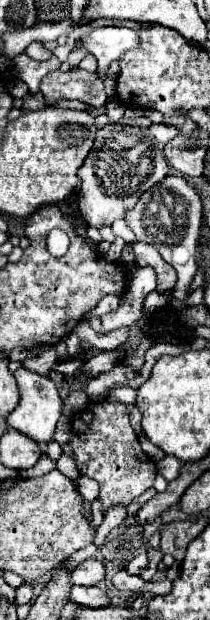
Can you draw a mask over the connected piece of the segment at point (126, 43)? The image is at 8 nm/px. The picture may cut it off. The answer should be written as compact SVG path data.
M104 26L82 38L86 50L98 60L97 75L103 80L105 92L109 98L116 96L116 82L104 75L110 62L118 60L126 50L138 48L138 34L126 26Z

